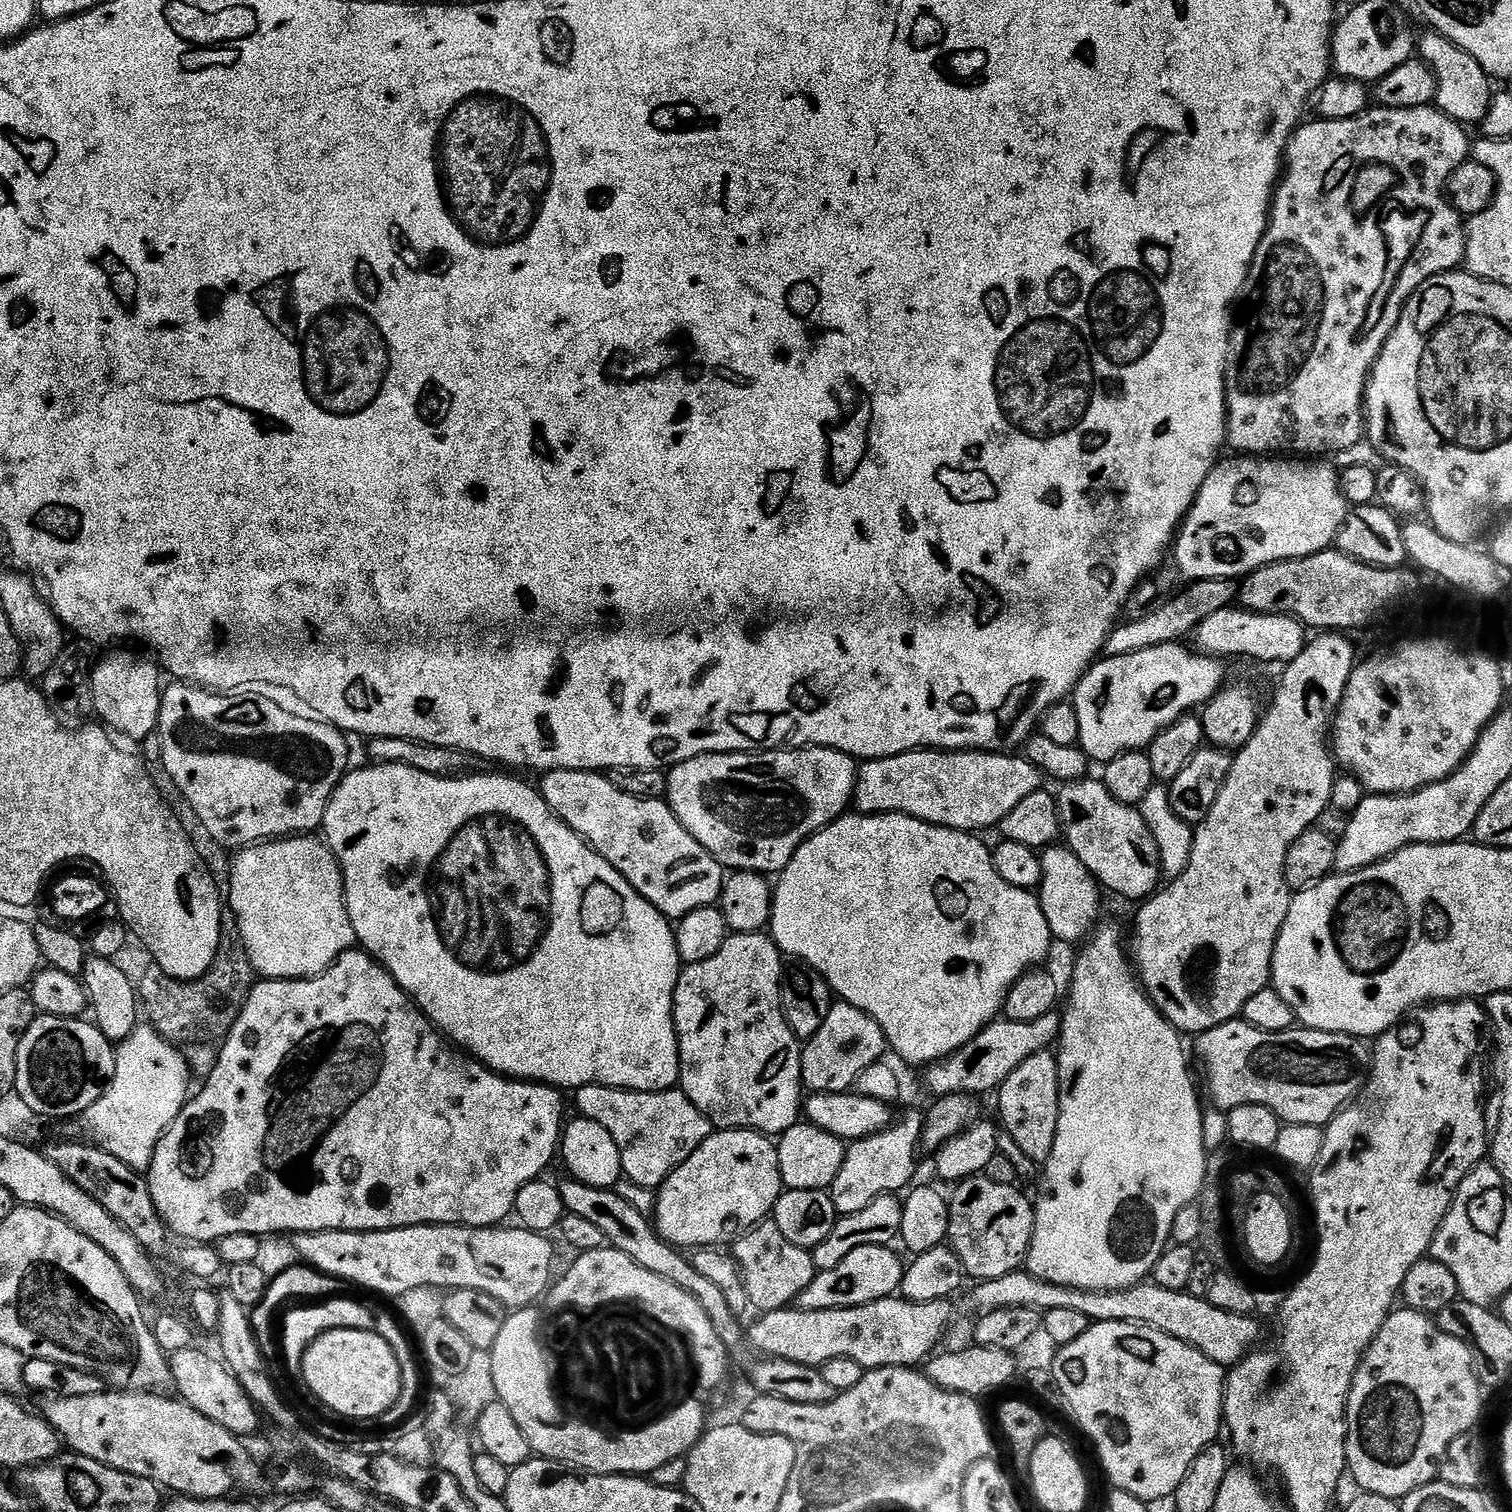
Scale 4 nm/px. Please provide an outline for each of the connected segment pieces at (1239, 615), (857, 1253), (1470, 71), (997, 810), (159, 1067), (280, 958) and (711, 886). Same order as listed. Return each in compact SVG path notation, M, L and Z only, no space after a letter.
M1225 606L1206 618L1194 633L1195 647L1205 656L1249 656L1264 664L1286 666L1298 658L1306 645L1305 625L1290 616L1274 615L1272 612L1250 612L1238 606Z
M857 1244L844 1256L841 1264L836 1264L833 1268L817 1271L816 1277L810 1282L807 1290L800 1295L799 1307L802 1306L808 1314L815 1314L822 1310L838 1310L839 1308L862 1307L870 1303L888 1297L895 1297L901 1291L904 1283L905 1261L900 1261L900 1256L896 1252L891 1252L884 1244Z
M1439 34L1428 35L1432 36L1419 37L1418 52L1423 63L1436 76L1435 103L1439 111L1461 126L1479 125L1484 115L1488 113L1488 107L1491 106L1494 95L1489 76L1484 73L1482 66L1478 66L1478 62L1470 58L1470 54L1463 52L1457 44Z
M921 750L919 752L907 752L891 756L885 760L869 760L861 763L858 768L858 779L856 781L856 794L854 797L854 808L857 813L865 816L883 816L885 814L895 814L897 816L909 816L915 820L921 820L927 824L936 824L939 828L953 828L959 832L970 832L973 834L983 833L983 828L995 829L1022 801L1030 798L1030 794L1041 791L1042 772L1035 764L1028 760L1017 758L1012 754L949 754L944 750Z
M151 1026L137 1027L136 1031L121 1041L116 1048L116 1069L103 1096L78 1117L78 1123L92 1131L97 1145L114 1154L122 1162L137 1170L147 1169L151 1164L158 1142L169 1126L180 1116L180 1111L190 1099L188 1092L188 1060L171 1039L161 1038Z
M305 834L291 838L276 838L271 842L257 843L255 846L247 846L247 843L242 840L238 840L238 842L191 841L189 847L196 859L196 873L198 873L198 866L204 866L202 874L208 876L208 880L212 882L212 887L215 888L217 912L219 913L216 948L212 954L212 960L208 961L208 967L204 968L200 975L191 979L191 983L204 984L204 980L208 980L208 976L212 976L212 972L216 972L216 964L220 964L220 948L224 948L224 936L236 936L236 944L240 944L240 952L244 952L244 960L248 960L248 968L253 974L258 973L265 980L306 980L321 976L340 959L342 953L349 951L357 943L354 926L350 922L350 914L344 901L344 876L340 873L340 863L336 861L336 855L333 854L327 843L320 838L315 840L316 838L315 835Z
M549 772L541 780L544 781L538 784L538 791L554 815L570 826L570 830L581 836L598 855L606 858L606 862L610 862L610 866L630 882L632 889L663 916L683 918L700 908L713 907L719 901L726 883L724 865L719 864L684 829L663 799L640 800L626 794L607 775L598 772Z

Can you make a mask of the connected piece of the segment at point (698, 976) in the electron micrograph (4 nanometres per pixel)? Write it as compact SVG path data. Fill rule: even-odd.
M742 932L729 935L724 945L720 948L714 958L710 958L701 964L687 965L681 971L680 981L674 994L674 1022L676 1023L676 1037L680 1043L680 1083L685 1096L698 1109L700 1113L706 1116L716 1130L747 1130L750 1132L759 1132L769 1138L779 1138L788 1132L797 1124L802 1116L802 1055L801 1041L797 1040L796 1035L792 1033L792 1028L788 1025L788 1020L784 1017L785 1005L782 1003L782 992L780 996L780 975L784 968L780 965L782 953L777 948L771 935L764 932Z

